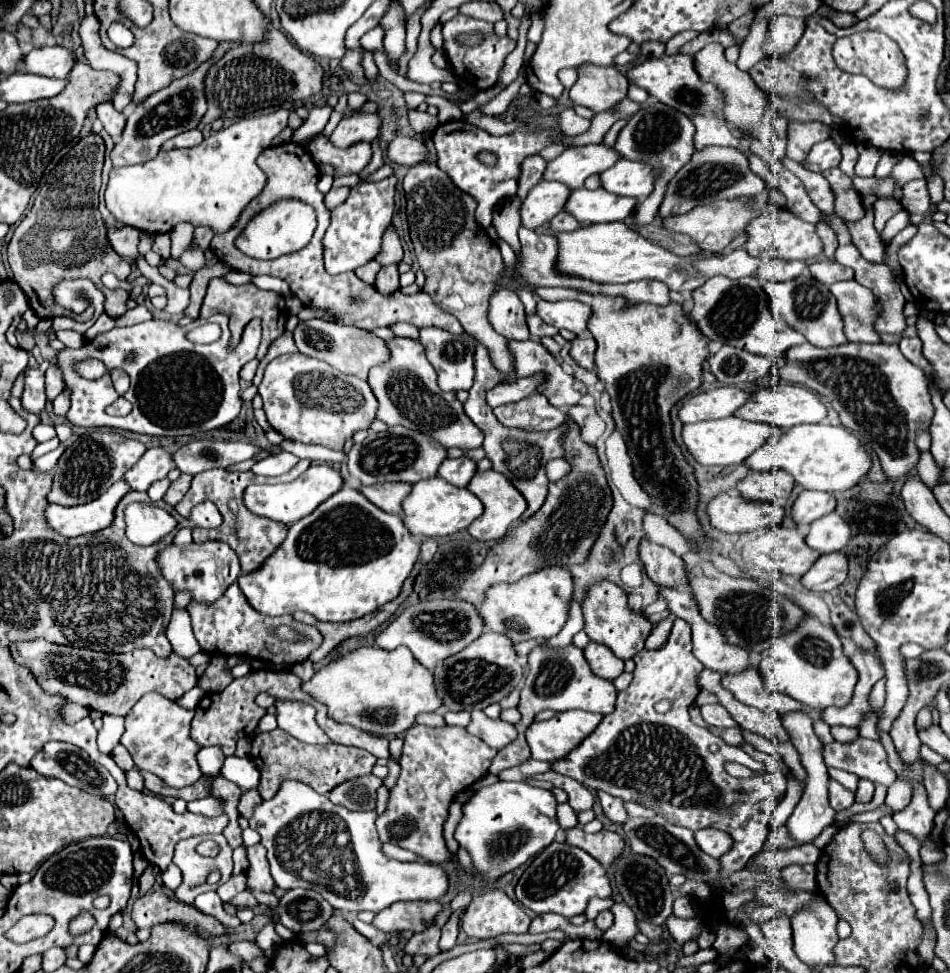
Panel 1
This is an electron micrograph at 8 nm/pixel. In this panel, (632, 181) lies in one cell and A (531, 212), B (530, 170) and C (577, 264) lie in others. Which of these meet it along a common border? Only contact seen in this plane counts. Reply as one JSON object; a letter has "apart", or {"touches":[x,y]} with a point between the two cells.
{"A":"apart","B":"apart","C":"apart"}

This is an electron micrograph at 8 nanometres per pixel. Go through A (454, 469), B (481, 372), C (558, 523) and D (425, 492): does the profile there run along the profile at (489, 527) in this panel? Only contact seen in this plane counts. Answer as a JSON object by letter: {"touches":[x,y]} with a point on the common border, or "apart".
{"A":{"touches":[471,479]},"B":{"touches":[515,488]},"C":{"touches":[512,526]},"D":{"touches":[482,505]}}

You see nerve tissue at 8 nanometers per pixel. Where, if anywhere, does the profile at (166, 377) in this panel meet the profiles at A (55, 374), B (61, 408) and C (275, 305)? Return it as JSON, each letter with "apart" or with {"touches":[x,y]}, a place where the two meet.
{"A":{"touches":[62,374]},"B":{"touches":[70,400]},"C":{"touches":[242,330]}}

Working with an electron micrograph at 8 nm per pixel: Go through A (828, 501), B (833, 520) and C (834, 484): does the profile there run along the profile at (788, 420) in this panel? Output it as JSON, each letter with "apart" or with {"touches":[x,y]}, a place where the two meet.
{"A":"apart","B":"apart","C":{"touches":[805,423]}}

